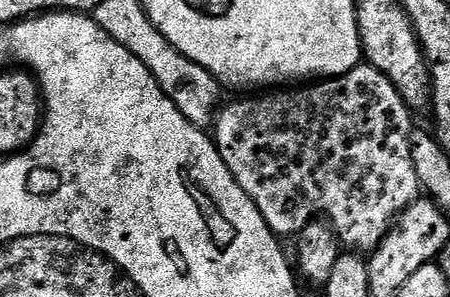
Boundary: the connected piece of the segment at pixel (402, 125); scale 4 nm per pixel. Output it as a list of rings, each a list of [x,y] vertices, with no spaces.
[[[360,64],[339,78],[260,94],[263,94],[260,98],[243,96],[240,102],[222,107],[215,115],[213,141],[229,172],[233,172],[237,184],[241,184],[253,200],[271,231],[276,236],[295,236],[322,216],[335,229],[344,247],[355,252],[376,250],[397,219],[383,218],[383,214],[375,218],[375,206],[379,206],[379,210],[391,210],[391,206],[404,209],[421,194],[421,190],[407,190],[407,186],[411,186],[411,170],[407,170],[407,166],[399,170],[399,178],[391,178],[391,182],[403,182],[403,190],[399,190],[399,186],[391,190],[391,186],[387,186],[387,194],[383,194],[383,186],[371,186],[371,182],[383,182],[383,178],[371,178],[371,170],[379,170],[379,166],[371,166],[375,154],[379,154],[379,150],[399,150],[399,154],[407,154],[411,146],[413,111],[403,105],[395,86],[371,65]]]

